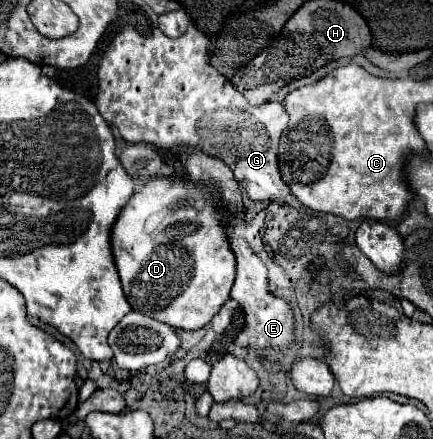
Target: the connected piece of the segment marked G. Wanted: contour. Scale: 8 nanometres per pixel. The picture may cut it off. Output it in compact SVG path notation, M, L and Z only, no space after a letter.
M191 25L181 37L169 39L159 29L149 37L139 35L133 27L125 27L117 33L99 65L99 95L97 109L107 123L115 125L127 143L153 143L161 149L173 145L195 145L213 157L221 157L235 173L253 201L285 203L289 187L279 173L279 139L289 123L289 113L281 103L267 103L253 107L221 73L209 63L207 37Z

